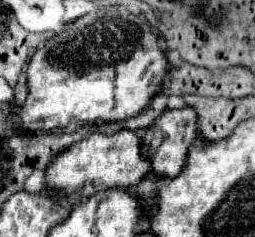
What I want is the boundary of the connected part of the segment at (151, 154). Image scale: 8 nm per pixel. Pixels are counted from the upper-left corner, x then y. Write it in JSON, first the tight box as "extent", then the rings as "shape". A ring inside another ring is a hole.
{"extent":[140,108,198,178],"shape":[[[180,108],[180,110],[164,110],[142,134],[140,146],[142,156],[150,162],[150,168],[154,174],[164,178],[174,178],[184,168],[184,158],[188,154],[188,148],[198,138],[196,130],[196,112],[192,108]]]}

